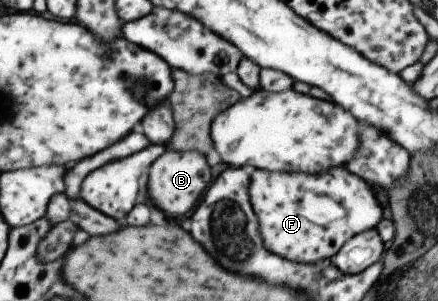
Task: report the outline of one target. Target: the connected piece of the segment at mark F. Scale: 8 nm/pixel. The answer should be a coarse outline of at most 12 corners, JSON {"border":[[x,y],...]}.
{"border":[[344,168],[254,170],[259,233],[297,263],[382,219]]}

